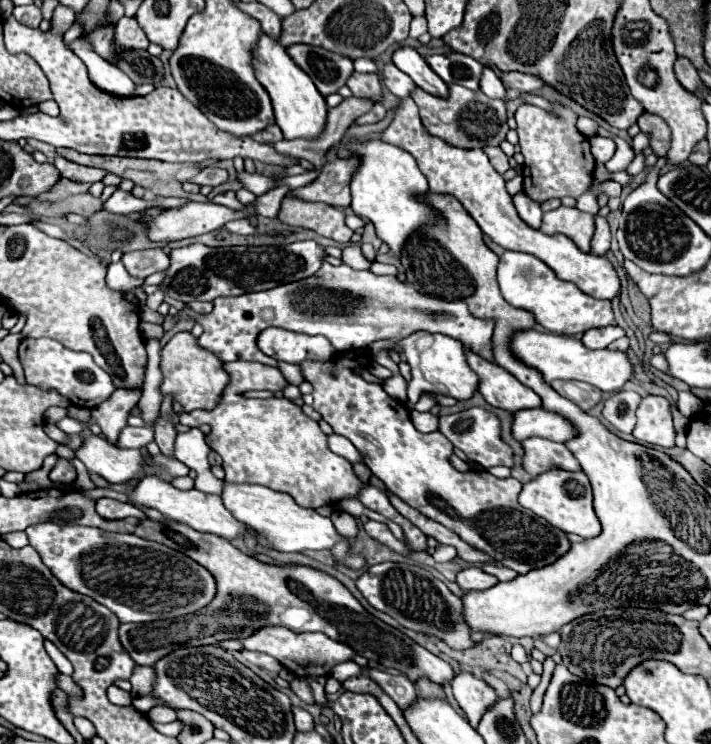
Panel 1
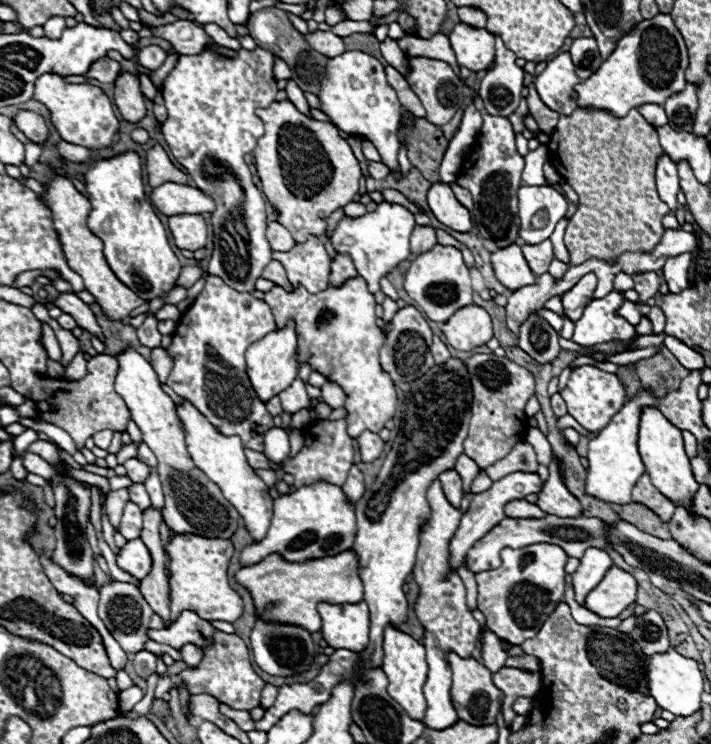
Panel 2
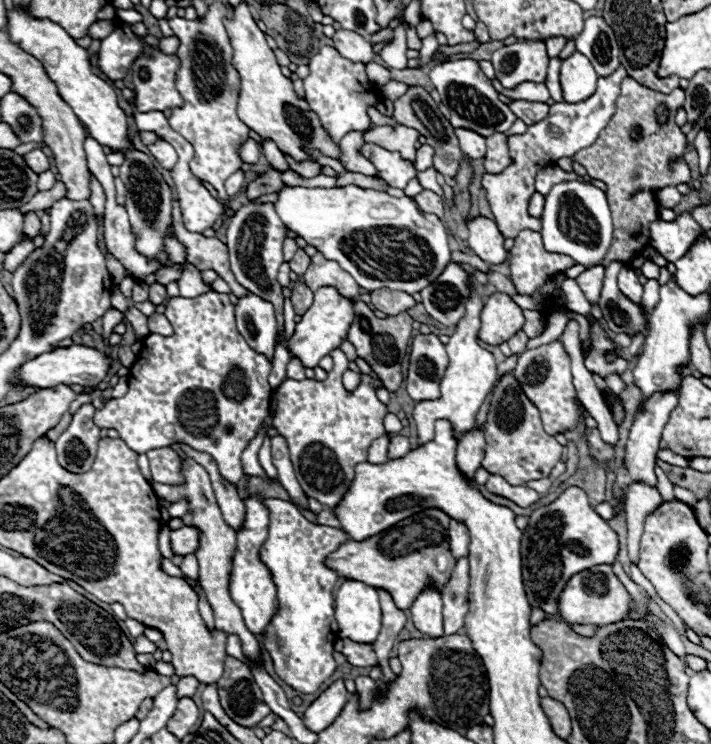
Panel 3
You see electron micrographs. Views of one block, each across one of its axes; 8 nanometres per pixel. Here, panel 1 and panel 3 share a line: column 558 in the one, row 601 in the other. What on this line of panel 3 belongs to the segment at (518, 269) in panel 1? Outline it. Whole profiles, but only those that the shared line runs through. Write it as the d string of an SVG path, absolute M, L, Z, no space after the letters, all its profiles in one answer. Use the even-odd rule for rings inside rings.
M268 498L264 504L270 510L270 528L268 528L268 540L260 548L260 558L272 570L272 580L276 584L276 596L278 596L280 610L268 624L268 630L258 638L262 646L268 650L268 654L272 656L276 674L294 690L302 694L312 694L336 670L332 652L334 652L334 642L338 638L338 622L334 618L332 590L338 580L338 574L332 568L328 568L324 560L328 558L328 554L336 552L344 542L348 542L348 536L336 528L318 526L318 524L308 522L292 502Z

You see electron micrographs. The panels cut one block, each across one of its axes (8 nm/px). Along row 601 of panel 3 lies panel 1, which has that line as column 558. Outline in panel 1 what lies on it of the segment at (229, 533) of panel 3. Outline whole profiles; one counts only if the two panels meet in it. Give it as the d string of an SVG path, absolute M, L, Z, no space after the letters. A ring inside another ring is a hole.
M560 206L542 216L540 230L544 234L564 234L572 238L580 250L590 252L590 238L594 234L594 216L578 208Z

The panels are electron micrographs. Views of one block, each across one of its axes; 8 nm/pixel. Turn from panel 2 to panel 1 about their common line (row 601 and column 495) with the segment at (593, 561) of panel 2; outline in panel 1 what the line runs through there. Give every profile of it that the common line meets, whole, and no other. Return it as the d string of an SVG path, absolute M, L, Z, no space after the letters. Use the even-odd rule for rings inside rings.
M470 566L470 568L464 568L458 578L456 578L458 586L464 590L464 592L470 592L470 590L488 590L492 588L494 584L498 584L498 578L496 576L490 576L488 572L484 572L482 568L476 568L476 566Z

